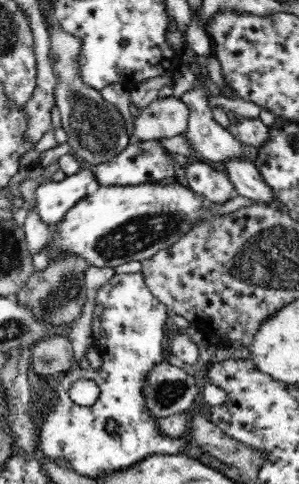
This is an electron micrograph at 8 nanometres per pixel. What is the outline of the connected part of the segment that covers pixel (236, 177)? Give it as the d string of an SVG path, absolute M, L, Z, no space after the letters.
M235 157L230 161L221 161L221 166L225 166L226 175L234 184L237 194L257 203L274 206L272 192L251 160Z

